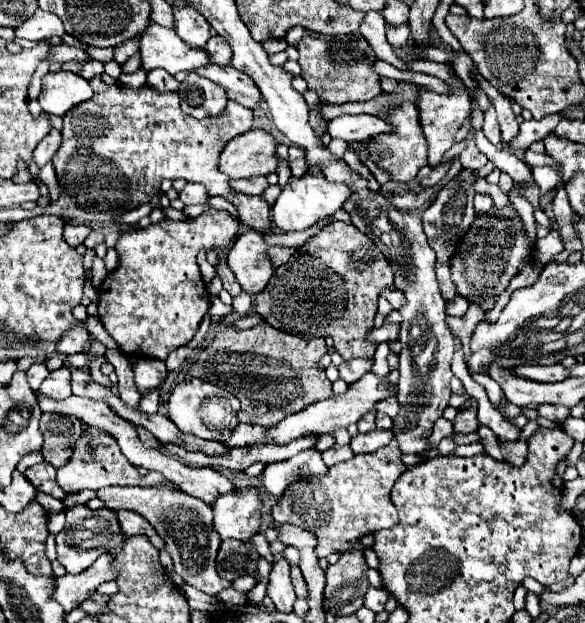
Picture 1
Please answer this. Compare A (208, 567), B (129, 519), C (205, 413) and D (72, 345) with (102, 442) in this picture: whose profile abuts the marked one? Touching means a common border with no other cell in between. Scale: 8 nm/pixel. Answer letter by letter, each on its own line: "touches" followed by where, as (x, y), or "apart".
A: touches (138, 485)
B: apart
C: apart
D: apart

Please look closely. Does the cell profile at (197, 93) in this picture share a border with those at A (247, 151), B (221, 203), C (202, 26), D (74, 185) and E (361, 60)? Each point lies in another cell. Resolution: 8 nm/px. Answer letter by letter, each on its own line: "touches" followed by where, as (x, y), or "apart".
A: apart
B: apart
C: apart
D: touches (194, 117)
E: apart

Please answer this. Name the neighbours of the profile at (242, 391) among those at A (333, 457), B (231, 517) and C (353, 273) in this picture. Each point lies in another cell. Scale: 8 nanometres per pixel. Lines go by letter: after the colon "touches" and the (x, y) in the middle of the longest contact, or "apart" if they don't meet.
A: apart
B: apart
C: touches (292, 333)

